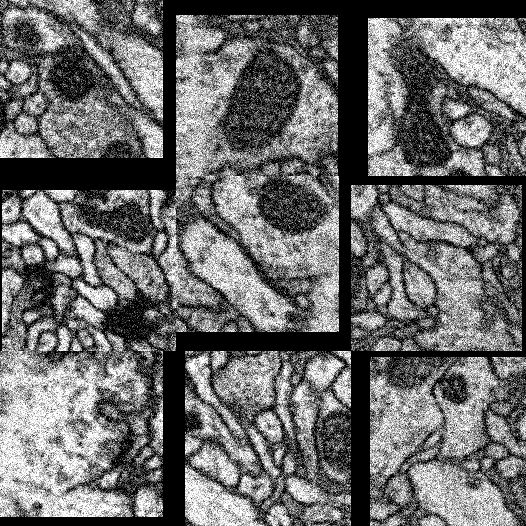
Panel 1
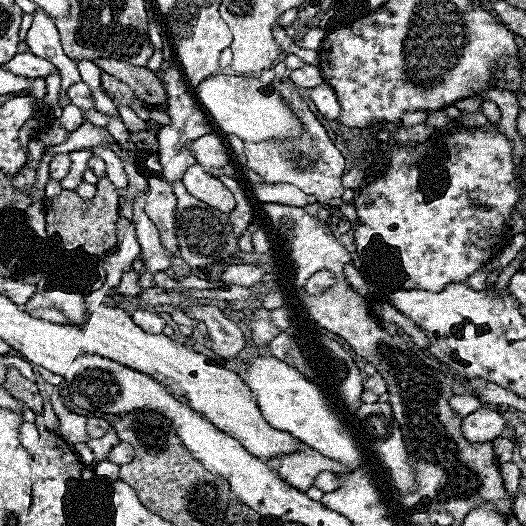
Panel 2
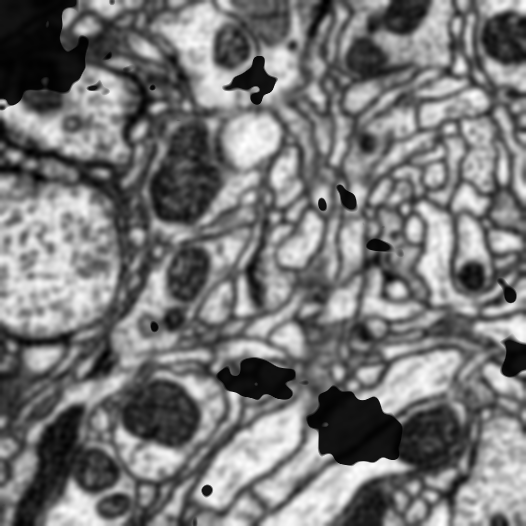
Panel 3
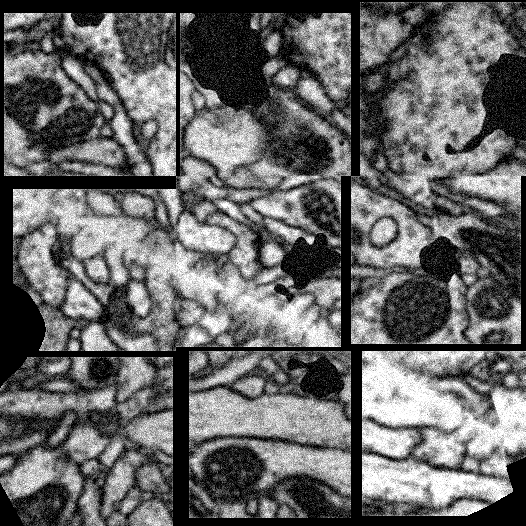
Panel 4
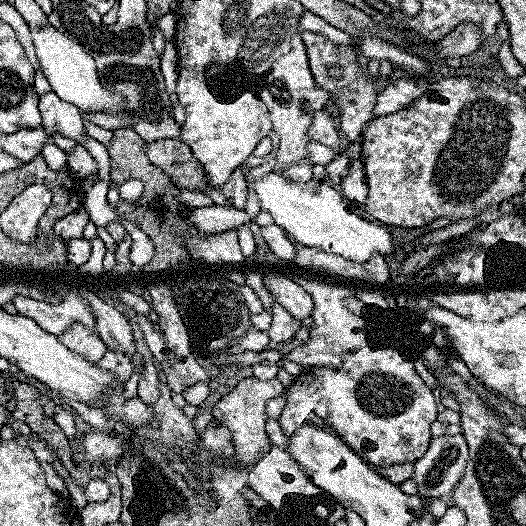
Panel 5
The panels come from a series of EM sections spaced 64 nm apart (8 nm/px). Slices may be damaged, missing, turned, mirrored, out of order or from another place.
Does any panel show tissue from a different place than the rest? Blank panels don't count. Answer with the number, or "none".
none

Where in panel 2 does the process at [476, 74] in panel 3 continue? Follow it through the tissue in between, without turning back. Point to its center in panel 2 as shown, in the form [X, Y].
[28, 19]

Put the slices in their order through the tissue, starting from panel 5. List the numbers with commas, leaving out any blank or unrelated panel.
5, 1, 2, 4, 3

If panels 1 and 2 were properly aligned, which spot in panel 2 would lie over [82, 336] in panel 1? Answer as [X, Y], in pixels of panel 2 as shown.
[94, 158]

